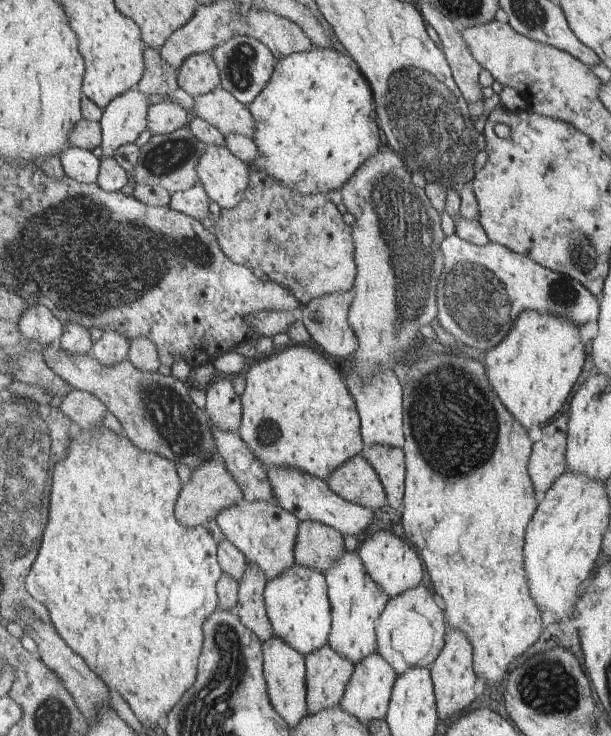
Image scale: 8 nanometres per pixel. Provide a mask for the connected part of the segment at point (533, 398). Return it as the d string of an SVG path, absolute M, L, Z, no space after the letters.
M531 310L523 311L522 315L519 315L518 323L511 329L507 338L494 346L489 354L485 354L487 372L489 372L489 378L496 394L501 397L515 418L525 425L525 428L533 428L533 426L545 424L547 420L555 418L563 410L565 402L569 400L575 384L579 382L585 356L587 356L579 332L581 332L579 325L568 319L568 316Z

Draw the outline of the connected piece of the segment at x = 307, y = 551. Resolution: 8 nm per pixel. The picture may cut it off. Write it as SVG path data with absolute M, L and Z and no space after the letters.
M302 521L296 540L296 562L325 572L345 552L343 533L319 521Z

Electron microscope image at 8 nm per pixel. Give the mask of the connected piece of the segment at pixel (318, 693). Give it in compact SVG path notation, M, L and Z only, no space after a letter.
M330 643L306 656L310 714L340 706L354 675L354 665Z

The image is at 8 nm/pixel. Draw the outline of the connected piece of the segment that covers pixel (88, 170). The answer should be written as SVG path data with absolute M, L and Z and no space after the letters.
M69 146L60 157L67 176L82 182L98 182L102 159L91 149Z

